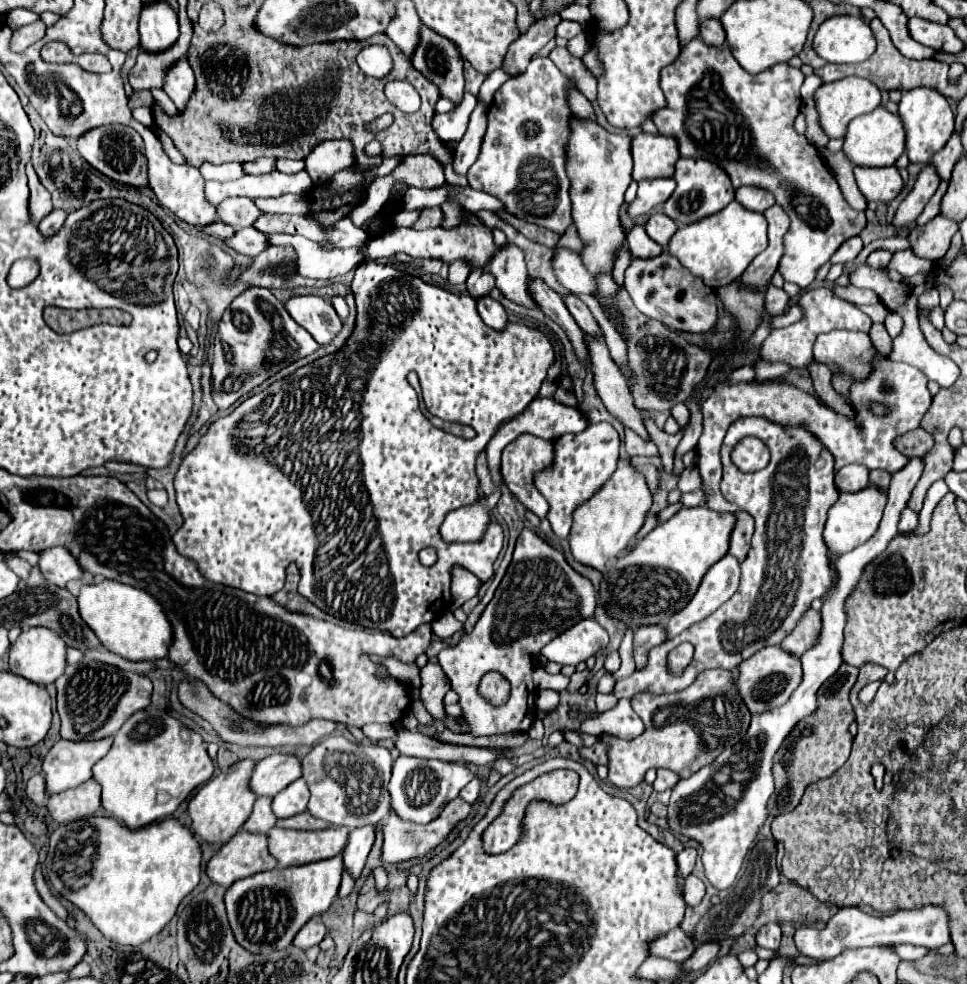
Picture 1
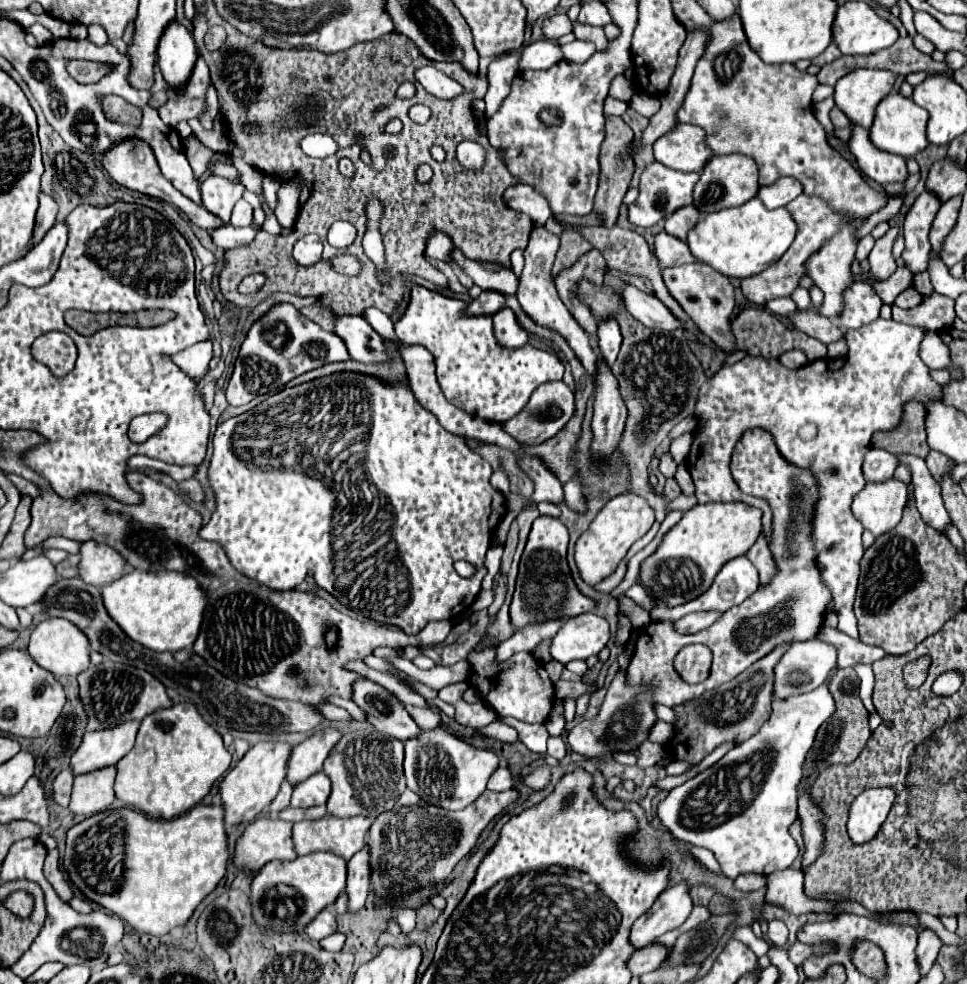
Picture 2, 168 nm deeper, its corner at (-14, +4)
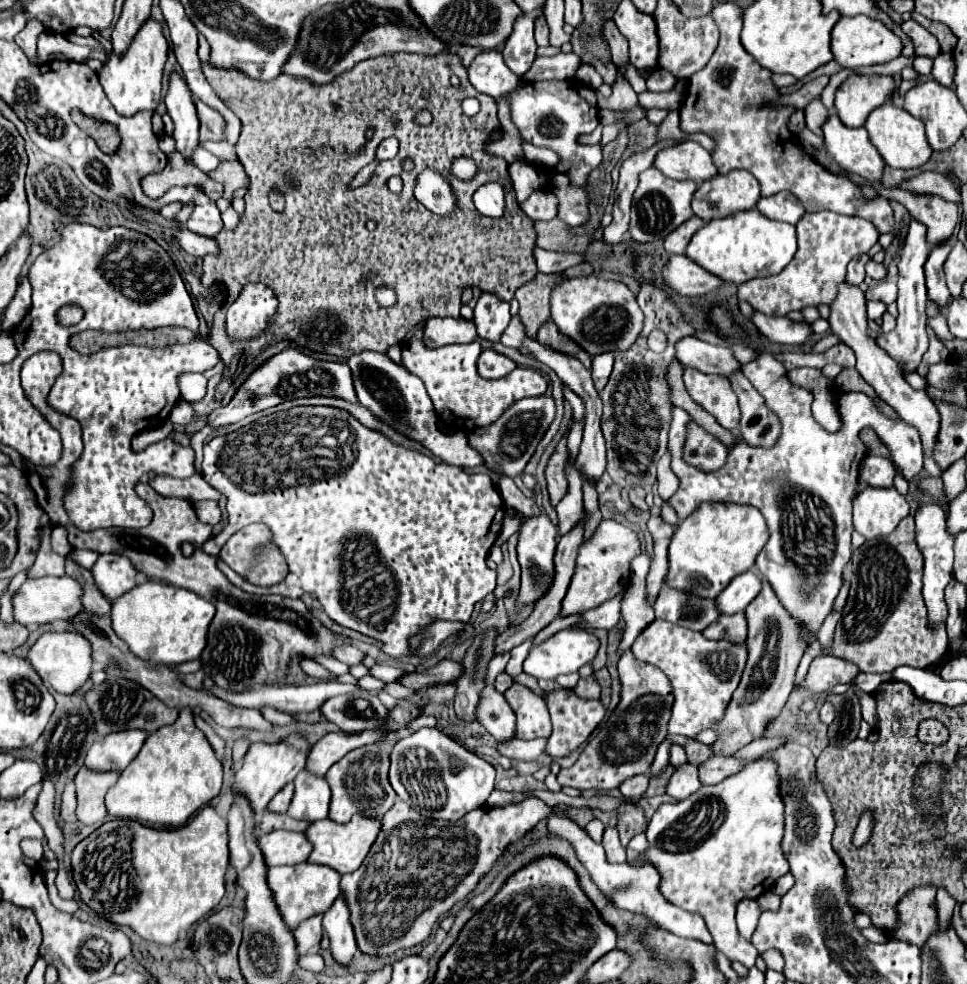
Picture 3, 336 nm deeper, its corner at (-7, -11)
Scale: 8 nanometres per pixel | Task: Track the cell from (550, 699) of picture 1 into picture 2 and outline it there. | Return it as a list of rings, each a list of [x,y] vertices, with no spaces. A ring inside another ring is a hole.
[[[556,700],[554,702],[554,708],[552,708],[552,712],[550,712],[550,718],[548,718],[548,722],[546,722],[546,728],[548,728],[548,732],[552,734],[552,736],[558,736],[558,734],[562,734],[562,730],[564,730],[564,700]]]

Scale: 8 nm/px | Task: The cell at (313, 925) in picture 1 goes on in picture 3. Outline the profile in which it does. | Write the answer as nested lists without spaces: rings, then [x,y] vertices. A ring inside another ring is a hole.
[[[313,915],[305,919],[295,931],[293,931],[297,943],[299,943],[299,955],[307,955],[319,949],[319,941],[323,935],[321,927],[321,915]]]

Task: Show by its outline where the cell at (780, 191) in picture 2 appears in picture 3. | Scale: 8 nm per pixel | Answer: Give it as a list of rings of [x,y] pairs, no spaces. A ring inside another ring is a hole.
[[[779,191],[777,195],[771,195],[771,197],[761,197],[757,203],[757,209],[769,219],[783,221],[789,225],[797,225],[797,221],[805,215],[805,207],[789,191]]]

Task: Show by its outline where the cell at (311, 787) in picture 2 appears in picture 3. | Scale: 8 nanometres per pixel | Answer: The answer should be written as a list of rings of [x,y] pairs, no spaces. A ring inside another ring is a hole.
[[[301,771],[295,779],[295,795],[287,813],[293,819],[303,819],[313,823],[319,819],[327,819],[329,801],[331,801],[331,791],[325,777],[315,775],[311,771]]]

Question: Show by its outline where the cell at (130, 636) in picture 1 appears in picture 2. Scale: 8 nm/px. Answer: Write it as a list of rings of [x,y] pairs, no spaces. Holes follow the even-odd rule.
[[[130,572],[120,580],[102,588],[102,602],[108,616],[130,636],[134,642],[154,652],[190,650],[206,606],[206,594],[200,584],[180,572]]]

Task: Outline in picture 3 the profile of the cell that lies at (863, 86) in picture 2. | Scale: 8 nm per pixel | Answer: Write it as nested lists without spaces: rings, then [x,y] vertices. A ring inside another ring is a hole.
[[[849,75],[835,91],[835,109],[837,109],[839,119],[847,127],[859,127],[853,123],[865,123],[873,109],[877,109],[879,105],[891,99],[893,89],[895,89],[895,81],[889,75]]]

